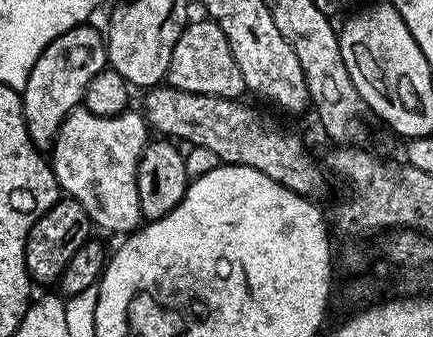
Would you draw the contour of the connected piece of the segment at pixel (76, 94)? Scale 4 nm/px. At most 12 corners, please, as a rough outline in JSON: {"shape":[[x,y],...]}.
{"shape":[[66,30],[34,62],[22,93],[33,144],[56,131],[98,73],[105,37]]}

